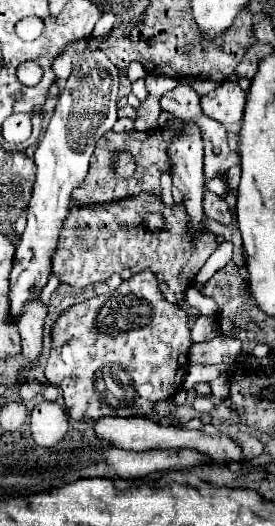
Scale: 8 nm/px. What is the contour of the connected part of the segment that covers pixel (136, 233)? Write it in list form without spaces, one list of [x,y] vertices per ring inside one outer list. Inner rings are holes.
[[[147,193],[103,205],[73,207],[69,209],[61,229],[61,241],[52,261],[52,273],[61,283],[83,289],[87,285],[105,281],[113,273],[129,279],[143,269],[151,269],[157,273],[165,299],[169,303],[181,303],[185,301],[187,287],[193,283],[207,257],[217,249],[213,233],[201,235],[191,247],[185,225],[185,205],[165,207],[161,197]],[[151,211],[159,211],[163,215],[163,227],[155,233],[155,237],[153,231],[145,227],[145,215]]]

